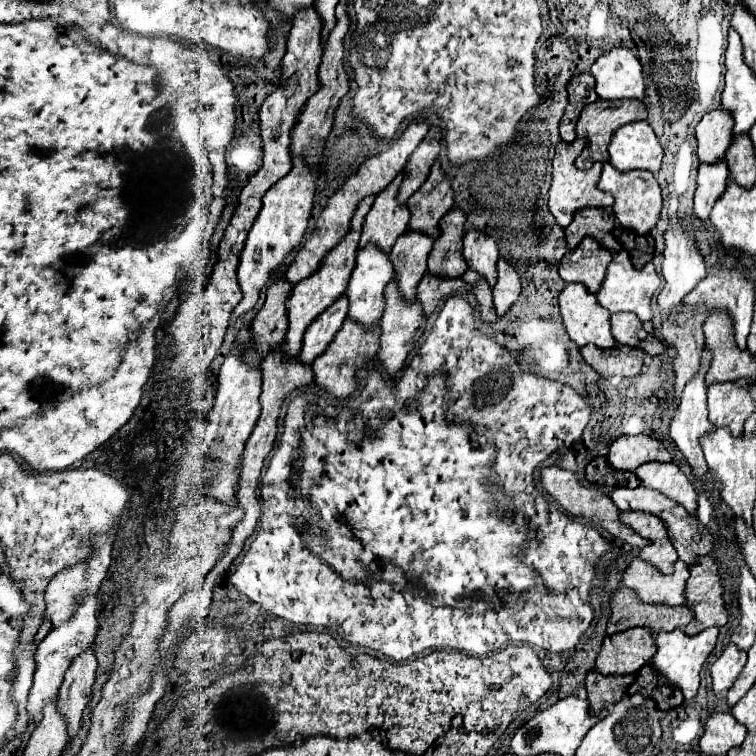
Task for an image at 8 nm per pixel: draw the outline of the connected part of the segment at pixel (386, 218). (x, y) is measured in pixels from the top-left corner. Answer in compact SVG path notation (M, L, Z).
M401 174L375 196L375 202L365 216L363 230L361 230L361 242L357 250L363 250L367 244L375 244L381 252L389 254L395 240L405 232L409 222L409 210L407 206L397 204L397 192L401 184Z

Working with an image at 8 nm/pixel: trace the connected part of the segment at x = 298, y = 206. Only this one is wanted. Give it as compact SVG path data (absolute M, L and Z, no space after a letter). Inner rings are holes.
M295 160L291 172L281 182L277 182L273 188L269 188L269 192L263 196L263 208L253 228L249 230L249 236L247 236L247 242L245 242L245 248L241 252L241 260L237 266L237 280L239 280L243 298L231 314L231 322L239 320L243 314L253 310L259 298L259 292L267 286L275 270L303 242L307 220L313 208L315 180L317 180L317 172L311 170L303 160Z

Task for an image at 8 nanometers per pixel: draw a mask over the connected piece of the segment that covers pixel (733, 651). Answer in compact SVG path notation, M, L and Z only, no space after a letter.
M729 644L723 654L719 656L719 660L711 666L711 678L713 678L713 690L715 694L725 692L733 686L733 682L737 680L739 672L743 670L747 662L747 652L737 648L737 644Z

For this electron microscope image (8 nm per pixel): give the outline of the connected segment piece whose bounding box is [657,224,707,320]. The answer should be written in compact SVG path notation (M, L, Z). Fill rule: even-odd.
M681 224L673 228L673 232L665 234L665 252L663 252L663 278L665 288L657 296L657 308L661 314L661 320L673 320L677 316L677 308L681 306L683 298L707 276L707 268L703 264L703 256L699 254L697 244L693 240L685 238Z

